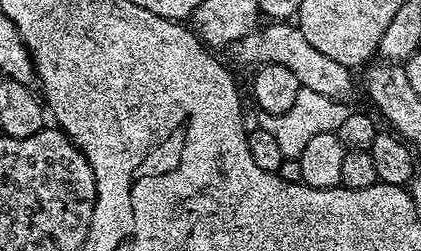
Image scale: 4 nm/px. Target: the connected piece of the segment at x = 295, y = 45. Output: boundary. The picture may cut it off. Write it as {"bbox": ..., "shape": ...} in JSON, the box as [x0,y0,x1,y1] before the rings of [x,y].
{"bbox":[231,20,353,100],"shape":[[[283,20],[267,25],[269,26],[265,28],[263,26],[233,44],[231,52],[237,55],[239,63],[251,64],[251,66],[267,63],[283,64],[285,68],[291,68],[291,72],[295,72],[295,80],[299,80],[304,89],[319,92],[319,96],[338,100],[348,99],[348,94],[353,90],[353,78],[349,75],[352,74],[350,67],[338,64],[323,52],[316,51],[311,46],[311,42],[303,36],[299,26]]]}

